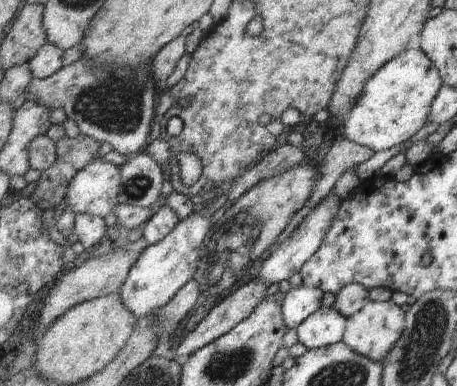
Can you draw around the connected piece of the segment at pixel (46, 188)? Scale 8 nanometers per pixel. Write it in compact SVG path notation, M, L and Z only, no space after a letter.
M80 132L75 138L64 136L56 142L57 161L41 173L31 197L43 211L63 203L69 183L79 171L99 158L101 143Z

